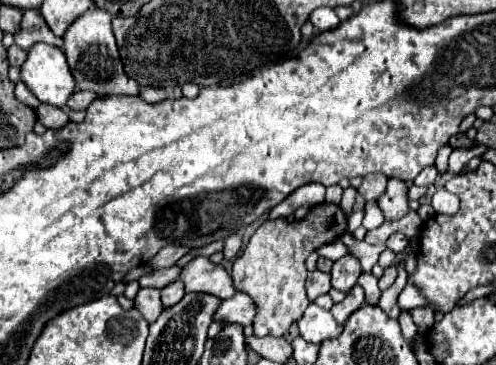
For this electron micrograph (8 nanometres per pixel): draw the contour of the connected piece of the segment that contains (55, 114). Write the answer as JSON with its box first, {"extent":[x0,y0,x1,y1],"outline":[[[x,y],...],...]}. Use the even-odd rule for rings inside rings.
{"extent":[37,105,69,129],"outline":[[[39,105],[37,107],[37,117],[47,129],[61,129],[69,121],[69,117],[63,109],[55,109],[51,105]]]}

